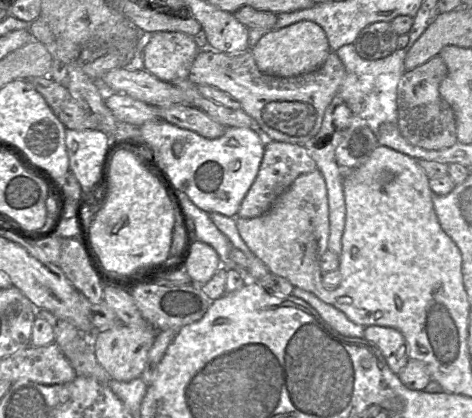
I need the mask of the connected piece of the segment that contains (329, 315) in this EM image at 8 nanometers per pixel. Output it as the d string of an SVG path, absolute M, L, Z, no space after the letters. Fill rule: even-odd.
M294 287L292 295L305 301L314 308L322 319L335 331L350 337L364 338L363 326L352 322L341 310L320 300L314 294Z

